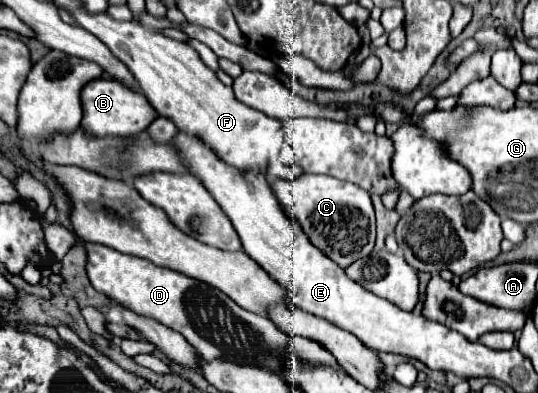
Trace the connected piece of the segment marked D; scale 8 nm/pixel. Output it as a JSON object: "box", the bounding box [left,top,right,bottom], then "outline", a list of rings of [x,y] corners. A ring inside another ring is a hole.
{"box":[87,243,341,375],"outline":[[[87,243],[87,275],[95,291],[103,293],[111,301],[121,303],[133,313],[151,317],[161,325],[185,335],[185,339],[197,347],[203,359],[257,363],[257,367],[265,367],[281,375],[285,363],[289,363],[289,357],[297,357],[313,365],[329,365],[335,371],[341,371],[333,355],[329,355],[329,351],[325,351],[325,347],[319,343],[313,343],[313,339],[285,335],[285,331],[277,331],[277,327],[273,327],[269,317],[245,311],[223,291],[217,291],[211,285],[177,271],[159,267],[147,259],[119,253],[101,243]]]}

